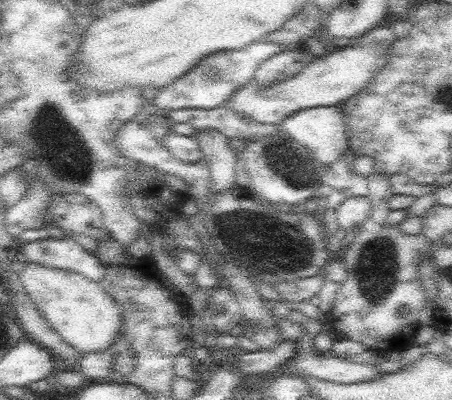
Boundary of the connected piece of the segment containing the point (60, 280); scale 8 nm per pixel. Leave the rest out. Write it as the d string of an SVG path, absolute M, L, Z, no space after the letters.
M25 262L25 267L20 271L20 280L23 282L25 292L29 294L36 308L43 314L43 317L51 324L51 327L71 345L77 349L81 356L100 351L107 351L107 347L113 346L121 333L122 309L117 302L103 290L103 286L95 280L90 280L78 272L70 270L59 270L43 266L42 264L33 264Z

